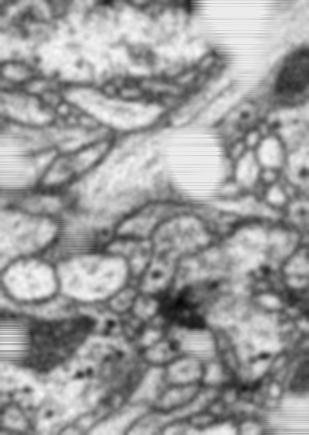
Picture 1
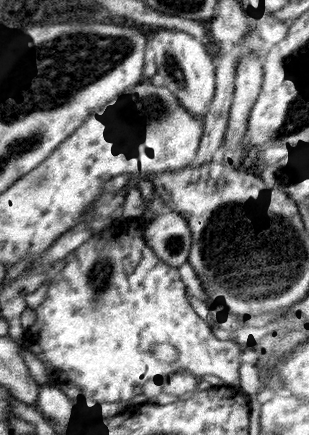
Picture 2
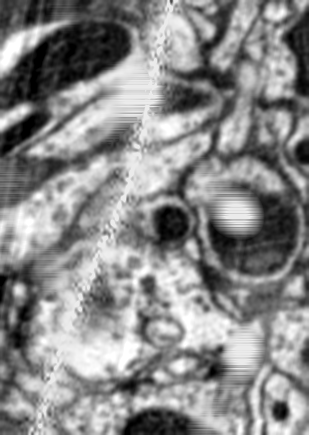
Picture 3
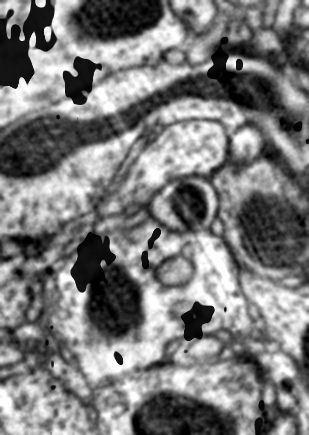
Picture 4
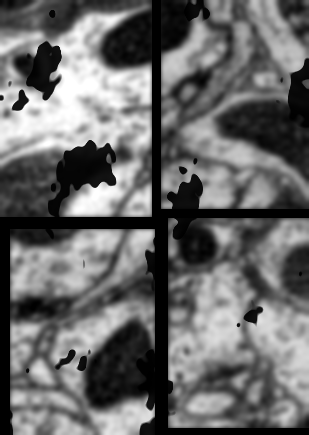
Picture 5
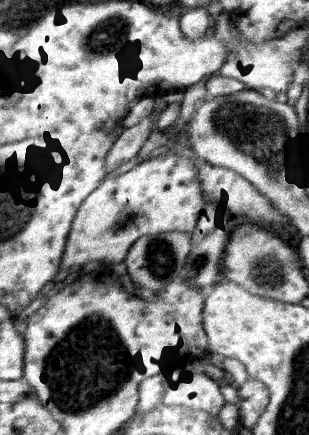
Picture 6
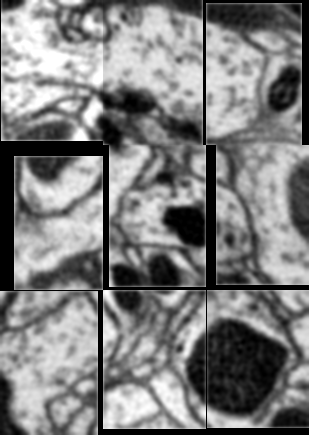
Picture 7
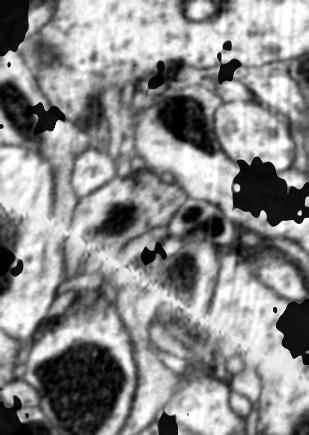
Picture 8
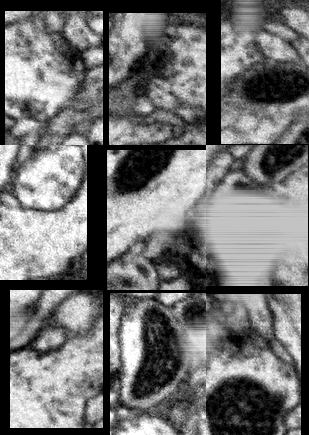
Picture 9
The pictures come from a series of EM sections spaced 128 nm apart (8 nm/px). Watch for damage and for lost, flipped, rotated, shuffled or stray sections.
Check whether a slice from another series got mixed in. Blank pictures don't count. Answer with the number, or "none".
1

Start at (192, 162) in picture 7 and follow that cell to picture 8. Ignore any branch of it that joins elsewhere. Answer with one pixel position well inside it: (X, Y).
(94, 168)

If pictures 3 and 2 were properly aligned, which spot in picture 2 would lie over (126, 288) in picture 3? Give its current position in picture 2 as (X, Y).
(130, 309)

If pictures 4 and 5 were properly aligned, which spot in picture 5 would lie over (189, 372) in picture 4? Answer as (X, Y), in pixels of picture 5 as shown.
(192, 423)

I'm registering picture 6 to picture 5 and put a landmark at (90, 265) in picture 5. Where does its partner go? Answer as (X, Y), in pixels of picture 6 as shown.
(46, 246)

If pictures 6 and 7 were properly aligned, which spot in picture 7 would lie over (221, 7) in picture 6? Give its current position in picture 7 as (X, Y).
(74, 25)

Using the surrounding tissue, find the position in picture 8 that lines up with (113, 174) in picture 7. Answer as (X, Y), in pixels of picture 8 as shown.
(192, 150)

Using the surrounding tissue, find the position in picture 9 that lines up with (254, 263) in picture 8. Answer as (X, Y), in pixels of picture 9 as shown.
(83, 306)

